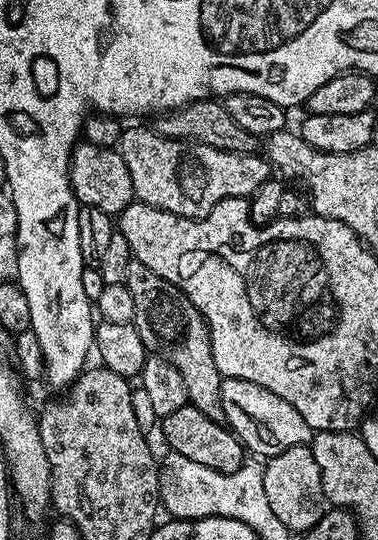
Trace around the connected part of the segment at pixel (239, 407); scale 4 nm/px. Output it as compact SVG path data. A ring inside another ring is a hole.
M223 379L220 385L220 401L225 426L233 431L242 442L247 452L254 451L258 457L279 455L284 449L292 449L309 444L312 432L308 421L300 417L296 405L288 405L284 397L276 397L272 389L264 389L264 385L252 385L252 381L239 379Z

